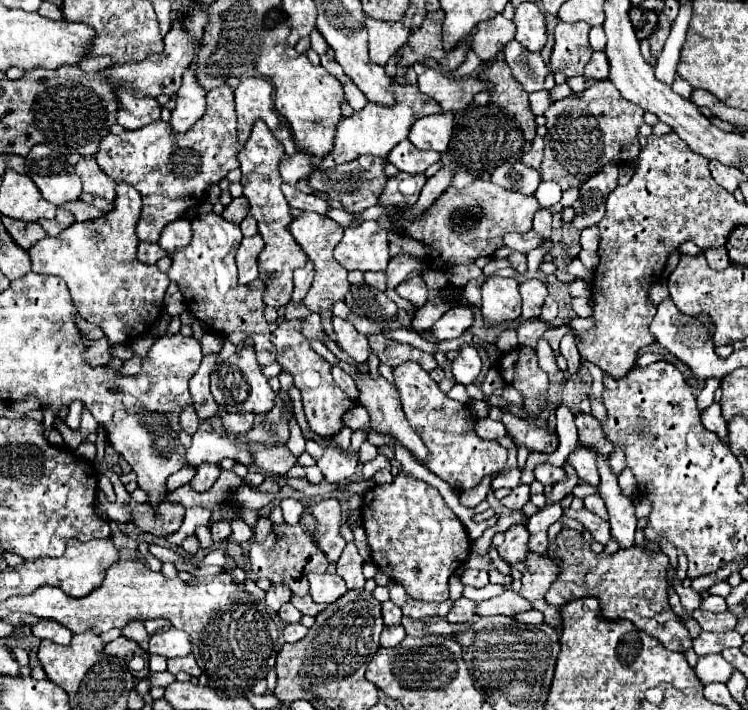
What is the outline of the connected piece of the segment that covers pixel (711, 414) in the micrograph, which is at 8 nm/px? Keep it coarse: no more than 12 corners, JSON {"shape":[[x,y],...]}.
{"shape":[[720,403],[702,413],[702,425],[728,441]]}

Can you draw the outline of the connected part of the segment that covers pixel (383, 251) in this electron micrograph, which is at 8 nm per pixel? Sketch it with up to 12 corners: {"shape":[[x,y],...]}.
{"shape":[[344,229],[334,257],[348,271],[386,271],[388,229]]}

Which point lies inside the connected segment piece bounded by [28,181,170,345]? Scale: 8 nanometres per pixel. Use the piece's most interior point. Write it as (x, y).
(111, 288)

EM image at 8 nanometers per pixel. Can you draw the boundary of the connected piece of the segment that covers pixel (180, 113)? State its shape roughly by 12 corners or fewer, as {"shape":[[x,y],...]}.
{"shape":[[196,63],[184,73],[170,125],[188,131],[206,111]]}

